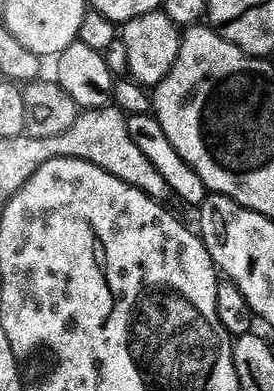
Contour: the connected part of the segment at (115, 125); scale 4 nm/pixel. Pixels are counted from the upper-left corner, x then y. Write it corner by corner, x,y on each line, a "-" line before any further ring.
116,106
105,108
89,108
80,111
79,116
73,122
73,126
65,134
57,134
57,138
45,138
43,142
43,160
53,162
54,160
84,160
93,162
93,166
101,166
109,174
121,178
129,186
141,190
149,198
153,198
161,205
172,199
173,193
169,182
161,178
161,170
141,154
137,142
129,138
129,126
127,125
126,112

